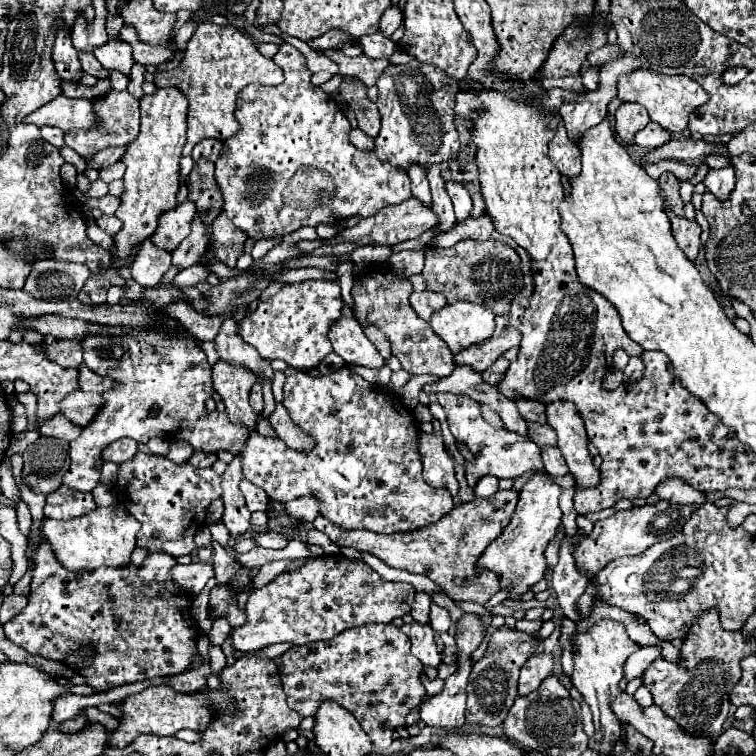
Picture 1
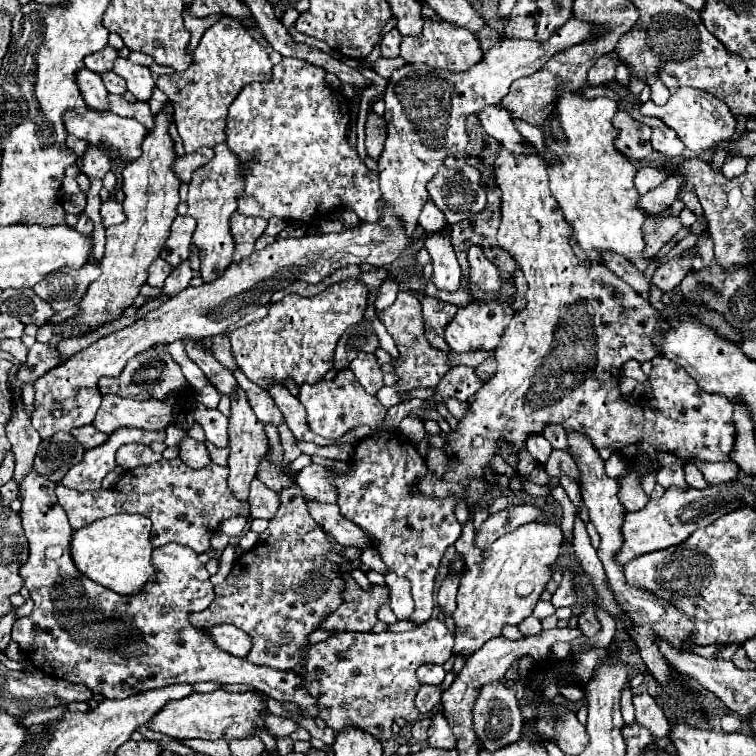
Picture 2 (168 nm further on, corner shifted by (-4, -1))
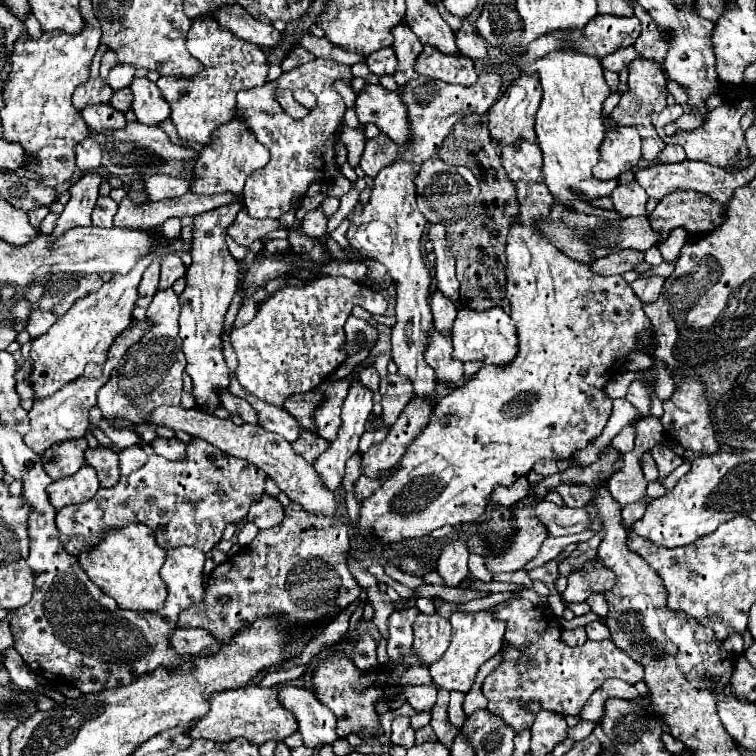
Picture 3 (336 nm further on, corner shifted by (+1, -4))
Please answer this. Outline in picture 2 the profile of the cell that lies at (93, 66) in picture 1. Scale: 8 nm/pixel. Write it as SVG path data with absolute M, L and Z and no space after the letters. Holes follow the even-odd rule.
M107 71L105 75L101 75L101 79L103 79L103 85L107 87L107 91L109 91L109 93L123 95L123 93L127 91L127 85L125 85L125 81L123 81L119 75L115 75L113 71Z

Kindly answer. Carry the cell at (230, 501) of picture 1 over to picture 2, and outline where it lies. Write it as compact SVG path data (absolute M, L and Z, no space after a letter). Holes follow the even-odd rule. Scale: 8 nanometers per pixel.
M239 389L231 397L231 415L229 415L229 489L239 501L247 501L249 495L249 483L255 479L255 471L259 465L261 455L267 451L267 435L265 425L253 415L253 409L249 407L249 401L245 399L245 393Z

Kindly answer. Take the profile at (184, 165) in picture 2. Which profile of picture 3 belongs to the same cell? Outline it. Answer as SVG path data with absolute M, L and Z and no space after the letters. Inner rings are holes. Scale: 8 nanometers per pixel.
M154 174L152 178L144 178L144 188L148 194L148 200L158 202L166 198L178 198L190 190L188 178L174 178L174 176L162 176Z

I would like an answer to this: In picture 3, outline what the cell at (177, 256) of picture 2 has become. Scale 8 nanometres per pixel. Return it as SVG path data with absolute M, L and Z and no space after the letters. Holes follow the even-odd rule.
M164 254L162 258L162 274L158 282L158 290L168 290L180 276L186 274L182 260L176 254Z

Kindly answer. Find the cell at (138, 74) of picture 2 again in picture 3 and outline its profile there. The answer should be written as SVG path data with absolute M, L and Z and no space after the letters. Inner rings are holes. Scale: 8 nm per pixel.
M136 78L132 84L132 110L142 124L162 124L166 118L170 118L170 106L160 94L160 88L150 82L148 78Z

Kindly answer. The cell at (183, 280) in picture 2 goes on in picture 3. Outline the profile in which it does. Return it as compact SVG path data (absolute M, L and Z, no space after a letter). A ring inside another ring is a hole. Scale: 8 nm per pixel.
M174 290L158 292L146 312L146 320L152 322L152 330L140 338L138 346L128 348L124 360L120 360L120 364L112 370L110 382L98 390L98 408L102 410L102 418L130 422L132 430L146 442L156 438L156 430L150 424L152 410L162 404L180 404L186 358L178 336L178 316L180 302Z

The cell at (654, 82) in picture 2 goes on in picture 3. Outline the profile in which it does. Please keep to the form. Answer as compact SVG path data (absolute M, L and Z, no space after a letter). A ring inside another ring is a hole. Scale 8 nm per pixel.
M636 58L630 66L630 78L628 78L628 90L622 92L622 98L618 102L618 106L614 108L614 112L610 114L610 118L614 120L616 126L632 126L638 130L642 139L642 160L646 164L656 164L658 162L658 154L664 150L664 142L657 134L652 122L650 122L650 116L654 112L660 112L666 108L666 78L664 78L664 72L660 70L658 62L652 62L652 60L646 60L646 58Z

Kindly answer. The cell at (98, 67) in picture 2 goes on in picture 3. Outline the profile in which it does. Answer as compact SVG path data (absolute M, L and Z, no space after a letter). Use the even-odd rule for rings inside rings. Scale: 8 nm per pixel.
M98 78L94 82L86 82L78 86L72 96L72 104L76 106L76 110L82 112L84 106L110 102L110 98L112 98L112 88L108 86L108 82L102 82L102 78Z

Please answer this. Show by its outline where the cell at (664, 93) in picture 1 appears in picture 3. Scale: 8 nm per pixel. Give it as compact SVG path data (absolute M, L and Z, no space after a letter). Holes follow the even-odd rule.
M744 98L742 104L724 104L720 108L714 108L708 114L708 118L706 118L708 122L704 122L702 128L692 130L692 132L680 132L676 136L666 136L664 134L664 126L668 122L672 122L674 118L680 118L680 114L684 114L684 110L682 110L680 104L666 106L662 112L652 114L652 124L654 124L656 132L660 134L660 138L666 144L678 144L678 146L682 146L686 150L688 160L700 160L700 162L708 162L712 166L720 166L724 170L736 170L738 168L738 160L748 158L748 148L744 144L744 130L740 128L740 118L746 112L746 104L752 104L752 100Z

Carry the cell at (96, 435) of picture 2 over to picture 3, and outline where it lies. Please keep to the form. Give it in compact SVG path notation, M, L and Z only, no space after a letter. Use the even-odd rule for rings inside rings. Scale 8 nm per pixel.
M88 448L86 450L86 462L92 466L98 474L102 488L112 488L120 480L120 468L118 468L118 454L108 448Z

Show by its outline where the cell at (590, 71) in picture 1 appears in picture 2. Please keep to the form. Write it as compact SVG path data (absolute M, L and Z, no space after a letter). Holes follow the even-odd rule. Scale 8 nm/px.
M613 55L599 57L597 63L589 69L589 85L601 85L615 79L615 61L617 59Z

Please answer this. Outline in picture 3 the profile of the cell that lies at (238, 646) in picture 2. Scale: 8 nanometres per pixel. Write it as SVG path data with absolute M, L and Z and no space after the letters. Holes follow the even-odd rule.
M176 628L172 632L172 648L178 654L196 654L202 650L218 650L220 648L220 640L216 640L212 634L208 634L202 628Z

